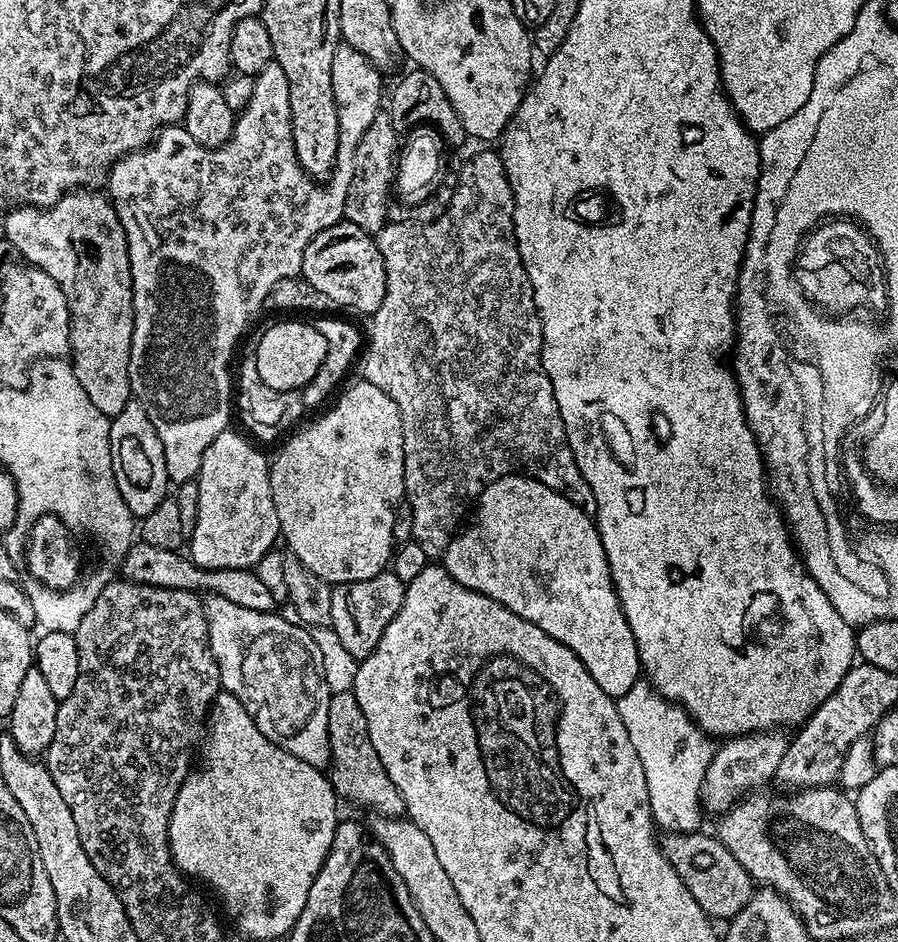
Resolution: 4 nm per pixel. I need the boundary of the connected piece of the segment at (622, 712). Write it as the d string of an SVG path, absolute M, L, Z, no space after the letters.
M641 678L616 700L618 718L626 725L630 743L642 761L646 773L646 790L650 790L652 823L668 834L701 831L702 805L700 791L706 766L714 758L717 745L713 737L696 725L685 708L657 692L647 679Z

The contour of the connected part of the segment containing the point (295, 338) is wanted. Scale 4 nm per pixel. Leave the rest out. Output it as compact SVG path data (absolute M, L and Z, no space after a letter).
M280 320L272 324L260 336L256 344L254 355L258 366L258 378L262 378L264 385L270 390L299 392L307 389L308 383L318 374L322 362L326 358L328 340L322 338L319 327L315 323L307 324L304 320Z

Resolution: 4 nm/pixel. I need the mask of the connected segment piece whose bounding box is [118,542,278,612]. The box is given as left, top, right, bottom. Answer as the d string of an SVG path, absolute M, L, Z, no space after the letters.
M141 542L129 543L126 551L128 553L125 554L124 561L119 561L118 572L123 579L132 584L145 584L170 590L186 590L197 594L221 596L229 602L234 602L234 606L246 606L246 610L277 611L278 601L274 598L274 594L270 594L269 588L262 583L262 578L258 578L258 574L253 569L210 570L198 566L187 555L182 556L183 554L179 551L162 549Z

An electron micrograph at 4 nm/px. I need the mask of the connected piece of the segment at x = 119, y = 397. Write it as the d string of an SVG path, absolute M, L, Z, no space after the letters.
M77 190L67 192L60 201L56 204L51 204L48 208L9 207L8 211L3 213L2 220L4 220L3 239L7 243L13 244L17 253L27 263L33 264L38 270L42 270L46 274L50 274L50 278L54 278L54 282L58 282L62 294L66 294L68 313L72 319L70 322L70 363L74 374L78 378L78 383L82 385L82 390L86 390L86 395L90 397L90 402L94 402L94 406L98 406L98 410L102 410L102 414L106 414L110 418L116 416L122 410L122 406L126 406L129 400L133 399L133 394L130 390L130 374L128 373L130 346L132 345L132 275L130 274L130 258L128 257L126 234L122 230L122 222L114 210L112 201L108 199L107 195L101 194L96 190Z

